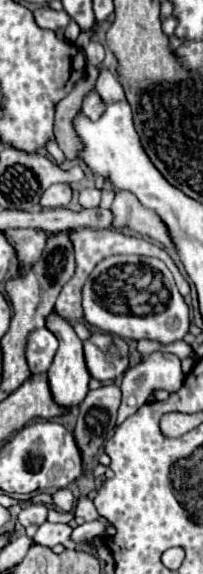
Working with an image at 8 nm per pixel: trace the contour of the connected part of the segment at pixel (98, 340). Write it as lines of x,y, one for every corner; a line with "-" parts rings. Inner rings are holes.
93,332
91,338
83,342
83,350
87,370
99,382
115,380
129,368
129,352
123,338

